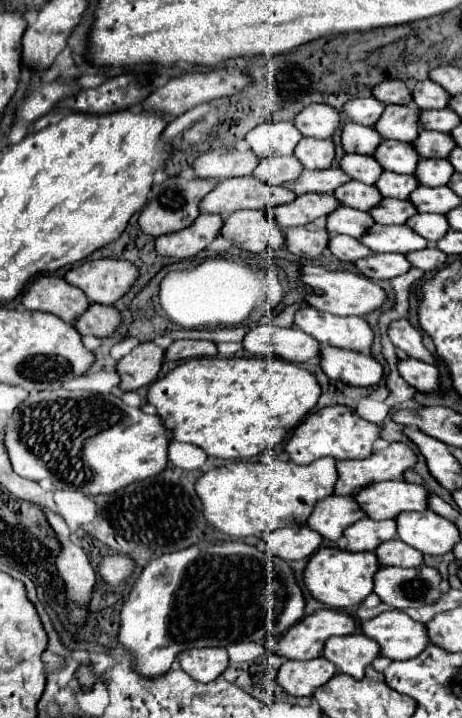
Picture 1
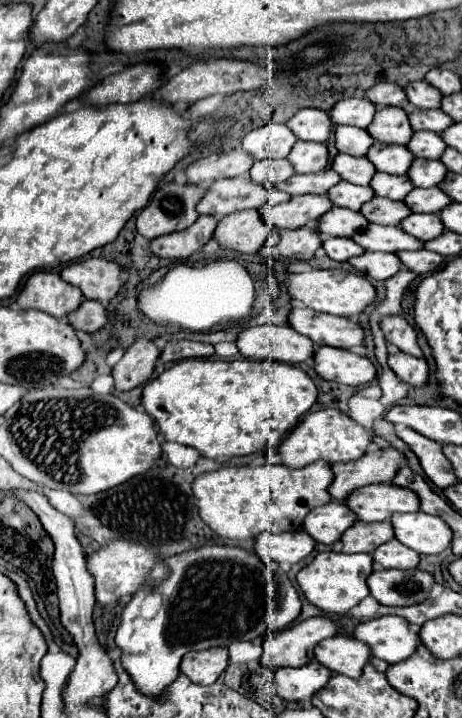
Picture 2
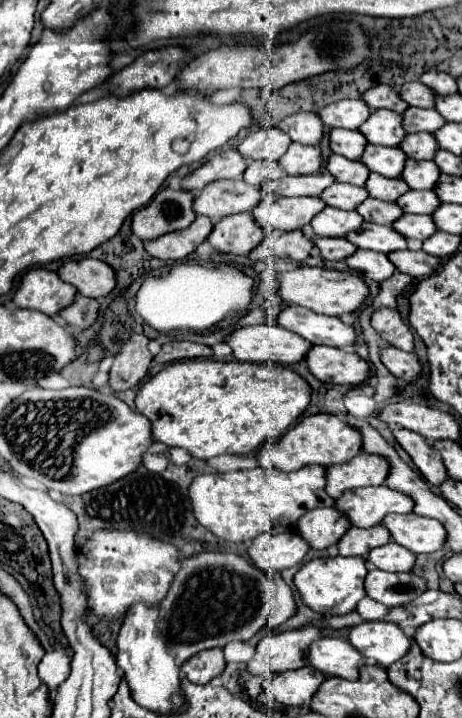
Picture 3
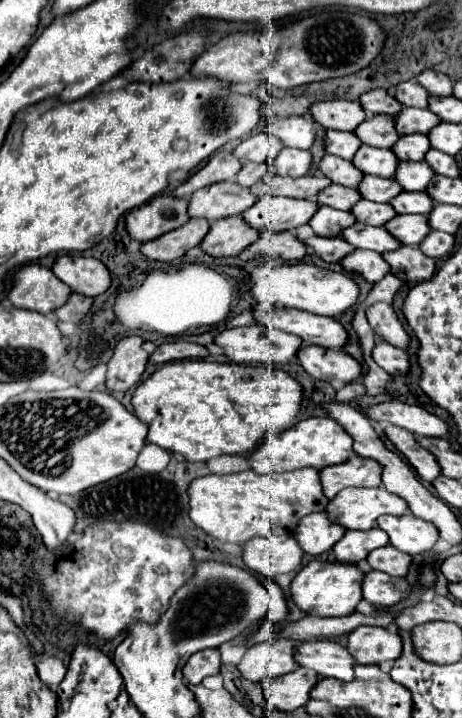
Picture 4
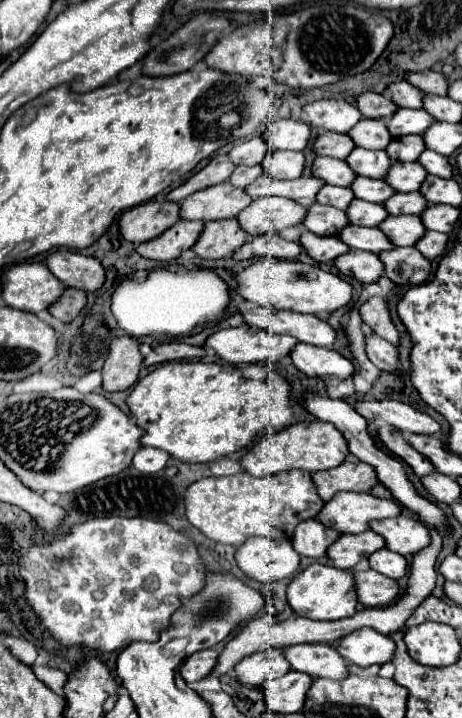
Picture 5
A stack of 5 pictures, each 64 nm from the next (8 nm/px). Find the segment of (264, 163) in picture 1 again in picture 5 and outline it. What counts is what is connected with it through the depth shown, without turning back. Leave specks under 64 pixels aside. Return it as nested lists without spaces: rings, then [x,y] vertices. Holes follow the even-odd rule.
[[[236,166],[232,176],[228,178],[228,182],[236,188],[246,188],[252,180],[256,180],[260,176],[260,166]]]

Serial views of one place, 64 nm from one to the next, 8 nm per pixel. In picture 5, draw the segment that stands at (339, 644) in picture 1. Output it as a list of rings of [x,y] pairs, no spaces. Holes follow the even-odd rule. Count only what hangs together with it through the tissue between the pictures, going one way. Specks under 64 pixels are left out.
[[[296,644],[284,648],[284,658],[290,662],[290,668],[304,672],[312,678],[344,680],[348,662],[338,656],[336,648],[330,644]]]

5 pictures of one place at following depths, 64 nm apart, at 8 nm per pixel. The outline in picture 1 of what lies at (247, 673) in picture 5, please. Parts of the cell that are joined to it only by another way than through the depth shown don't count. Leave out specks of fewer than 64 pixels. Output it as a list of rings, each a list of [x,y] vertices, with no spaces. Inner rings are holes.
[[[322,608],[294,624],[272,646],[268,642],[266,650],[272,656],[284,656],[288,660],[312,660],[320,656],[324,640],[350,632],[354,632],[354,620],[348,614],[336,612],[332,608]]]

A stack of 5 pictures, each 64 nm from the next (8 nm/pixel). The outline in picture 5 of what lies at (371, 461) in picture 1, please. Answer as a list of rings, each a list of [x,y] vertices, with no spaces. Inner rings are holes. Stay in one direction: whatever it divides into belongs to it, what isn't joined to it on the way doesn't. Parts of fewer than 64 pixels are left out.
[[[342,462],[336,468],[312,474],[318,496],[328,502],[338,492],[370,492],[376,484],[376,470],[364,462]]]

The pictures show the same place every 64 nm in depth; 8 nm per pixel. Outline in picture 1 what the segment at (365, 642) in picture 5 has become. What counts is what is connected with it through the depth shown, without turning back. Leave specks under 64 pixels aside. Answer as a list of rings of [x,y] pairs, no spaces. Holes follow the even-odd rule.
[[[400,610],[382,612],[380,616],[362,622],[360,632],[378,642],[380,656],[390,660],[414,658],[428,646],[424,624],[416,624]]]

